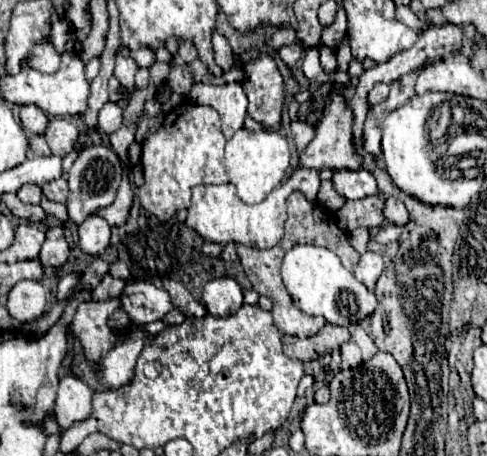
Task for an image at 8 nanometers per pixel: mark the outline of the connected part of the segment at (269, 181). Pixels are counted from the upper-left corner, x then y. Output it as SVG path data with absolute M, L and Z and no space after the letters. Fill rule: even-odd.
M240 129L232 139L226 141L224 167L230 177L230 183L236 187L238 197L244 203L260 203L268 197L274 187L280 187L280 181L290 165L290 149L288 141L276 131L248 131Z

